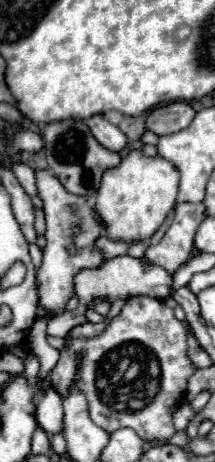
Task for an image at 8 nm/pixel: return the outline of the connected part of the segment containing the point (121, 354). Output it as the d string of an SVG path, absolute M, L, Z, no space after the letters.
M138 296L130 298L122 312L110 320L106 330L92 338L54 338L48 336L48 344L60 352L60 360L50 372L50 384L60 394L66 396L70 386L78 386L88 400L88 412L94 424L106 432L116 432L120 428L132 428L146 442L168 442L174 436L172 416L184 400L188 378L196 372L192 360L188 358L188 336L190 324L180 322L174 316L174 310L166 306L160 298Z

